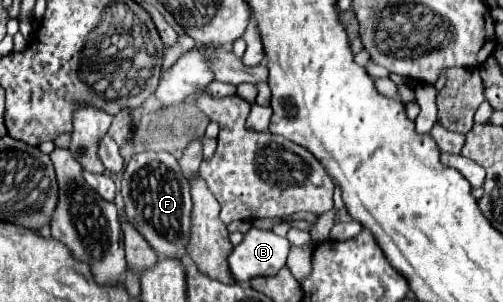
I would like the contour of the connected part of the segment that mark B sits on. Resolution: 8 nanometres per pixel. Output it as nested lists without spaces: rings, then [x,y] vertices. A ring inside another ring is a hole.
[[[252,227],[244,235],[244,241],[230,253],[230,271],[238,283],[250,281],[258,275],[278,273],[286,267],[290,247],[292,245],[286,237],[278,237],[270,229]]]

